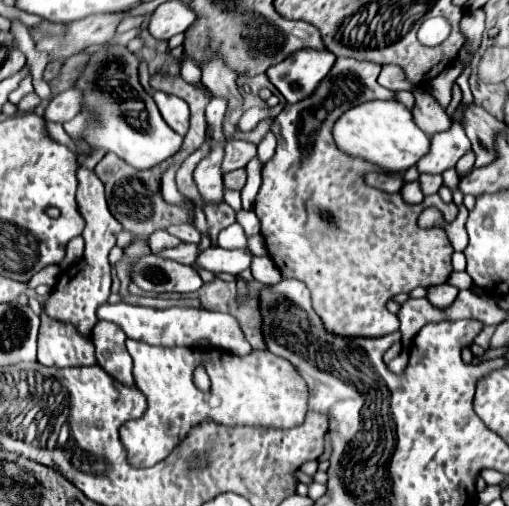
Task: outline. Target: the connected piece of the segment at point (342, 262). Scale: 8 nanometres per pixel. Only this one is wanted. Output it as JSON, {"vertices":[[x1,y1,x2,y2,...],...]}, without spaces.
{"vertices":[[336,58,328,78,320,82,310,98,284,106,272,124,272,132,278,136,278,148,272,160,268,160,262,168,262,186,254,200,254,212,260,220,268,254,282,278,302,280,310,288,314,310,320,314,326,328,342,336,386,336,398,332,398,316,386,310,386,302,392,296,410,292,418,286,444,284,452,274,454,248,444,228,422,230,416,224,416,216,420,216,424,208,436,206,442,210,444,220,452,222,458,214,458,206,442,202,438,194,424,198,424,204,410,206,400,194,386,194,366,186,360,176,360,162,366,160,346,156,336,148,332,138,334,122,348,108,370,100,394,98,390,90,376,82,378,74,380,66,374,62]]}

